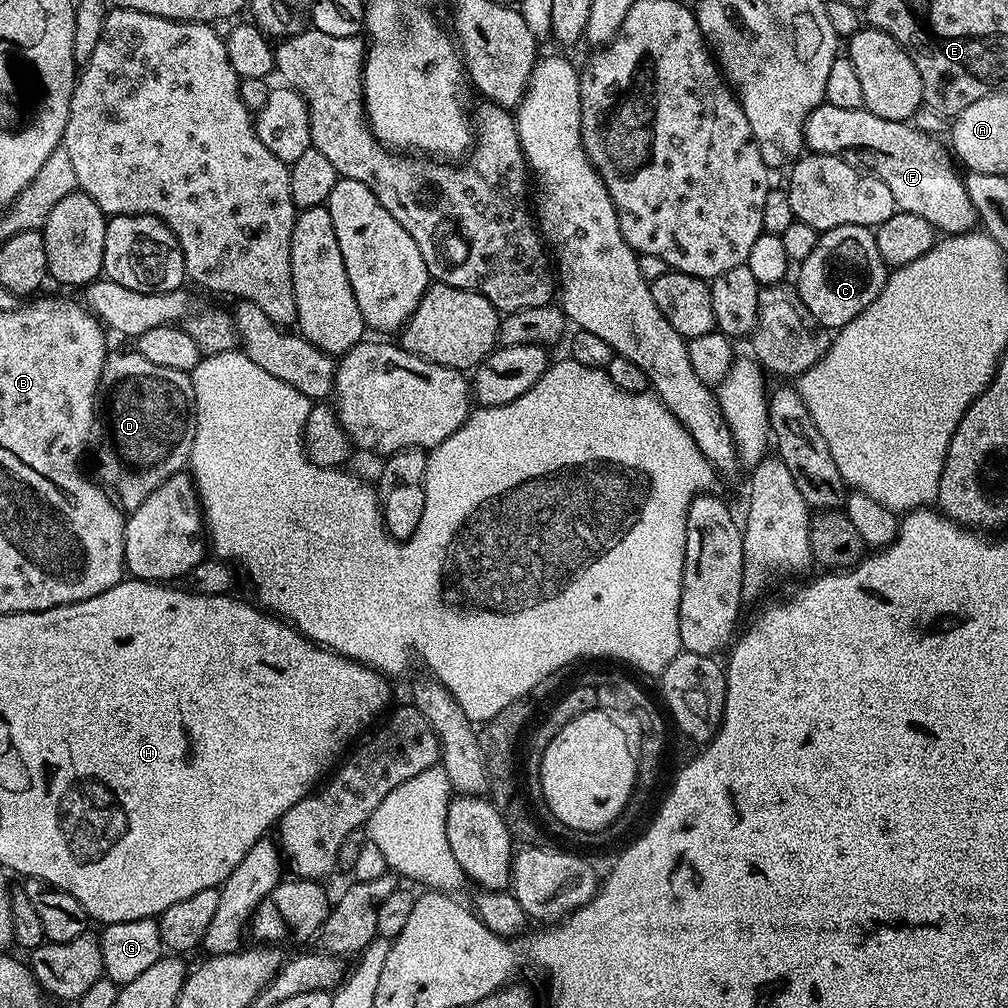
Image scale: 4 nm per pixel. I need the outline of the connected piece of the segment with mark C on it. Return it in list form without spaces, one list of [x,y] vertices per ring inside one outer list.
[[[834,226],[820,233],[818,246],[814,246],[813,252],[799,261],[798,268],[800,268],[800,277],[794,280],[794,287],[800,293],[802,302],[806,302],[806,310],[810,310],[810,314],[818,318],[822,327],[829,330],[842,329],[851,320],[858,318],[858,314],[862,314],[862,310],[866,310],[866,306],[870,306],[870,302],[878,298],[890,271],[882,254],[878,254],[875,231],[862,226]]]

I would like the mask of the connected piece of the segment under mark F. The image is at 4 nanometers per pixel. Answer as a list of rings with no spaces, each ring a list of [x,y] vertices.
[[[822,103],[812,111],[810,118],[806,118],[804,127],[804,143],[809,153],[837,156],[886,182],[890,194],[894,194],[897,209],[926,218],[926,222],[933,224],[937,233],[967,234],[977,227],[976,211],[970,202],[970,194],[966,194],[961,175],[957,175],[952,166],[949,149],[945,145],[944,149],[940,142],[937,137],[918,131],[911,123],[902,120],[890,122],[886,118],[878,118],[878,114],[870,114],[865,107],[858,110],[841,110],[838,106]]]

